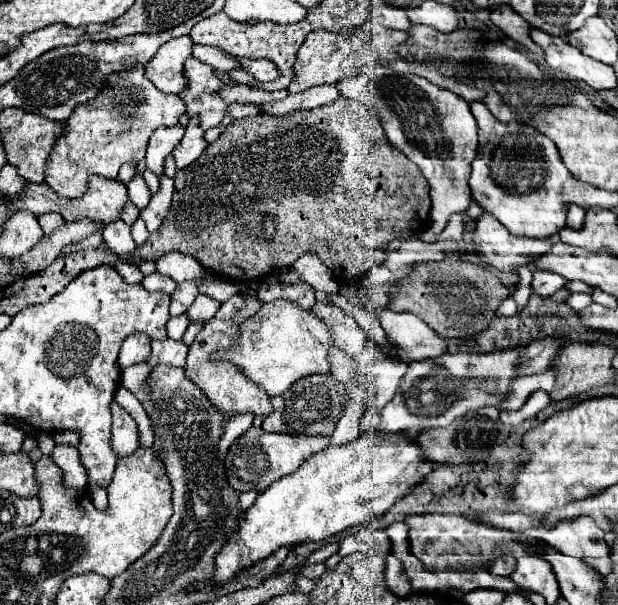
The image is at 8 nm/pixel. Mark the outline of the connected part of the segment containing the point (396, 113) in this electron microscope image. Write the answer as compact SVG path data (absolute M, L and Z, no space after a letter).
M365 64L365 68L357 70L357 76L351 76L349 80L339 80L337 86L345 98L371 102L383 122L389 142L421 168L423 176L427 178L427 182L431 186L433 206L431 206L429 214L430 226L419 235L419 239L426 243L435 243L437 235L445 230L449 216L453 212L465 212L467 206L473 202L469 186L467 186L467 178L471 174L471 162L477 158L477 122L469 110L469 102L465 102L461 96L457 96L445 88L431 84L429 80L425 80L421 76L413 76L413 74L391 76L391 70L383 64Z

